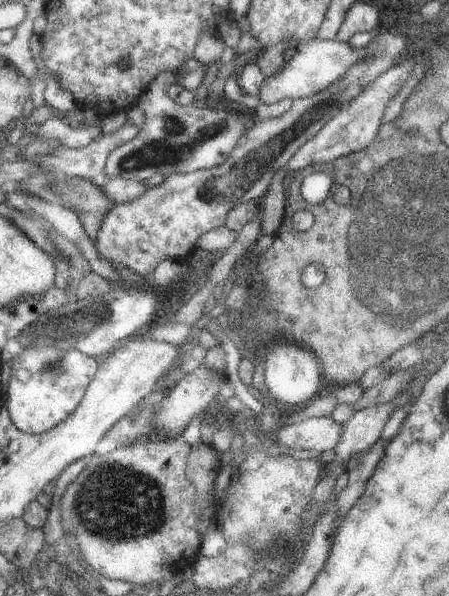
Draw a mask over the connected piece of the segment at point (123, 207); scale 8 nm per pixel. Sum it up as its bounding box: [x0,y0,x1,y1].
[97,33,411,277]

